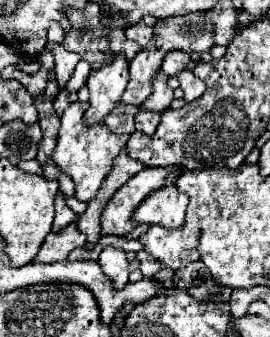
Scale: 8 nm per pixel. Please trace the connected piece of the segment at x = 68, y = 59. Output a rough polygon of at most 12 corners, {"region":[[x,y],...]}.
{"region":[[60,45],[50,47],[60,89],[70,79],[80,57]]}

